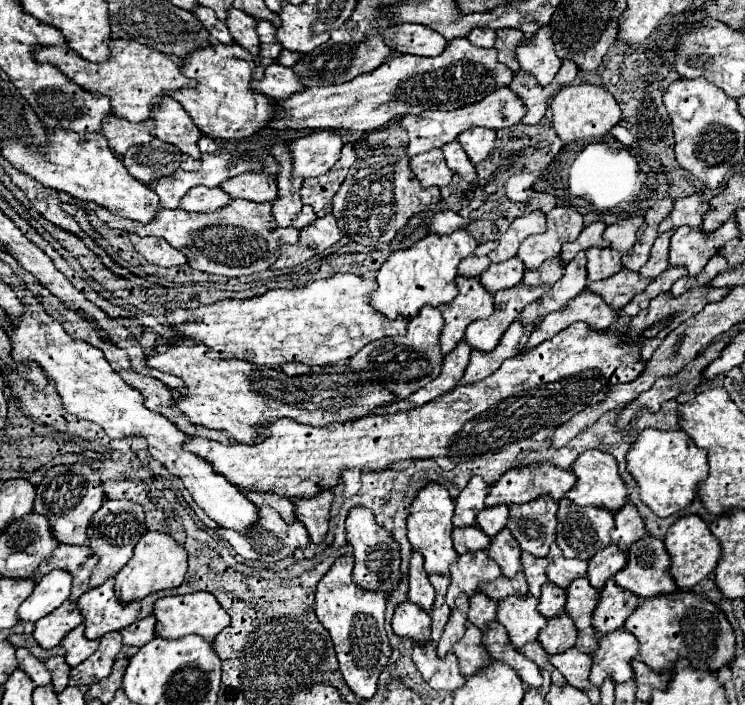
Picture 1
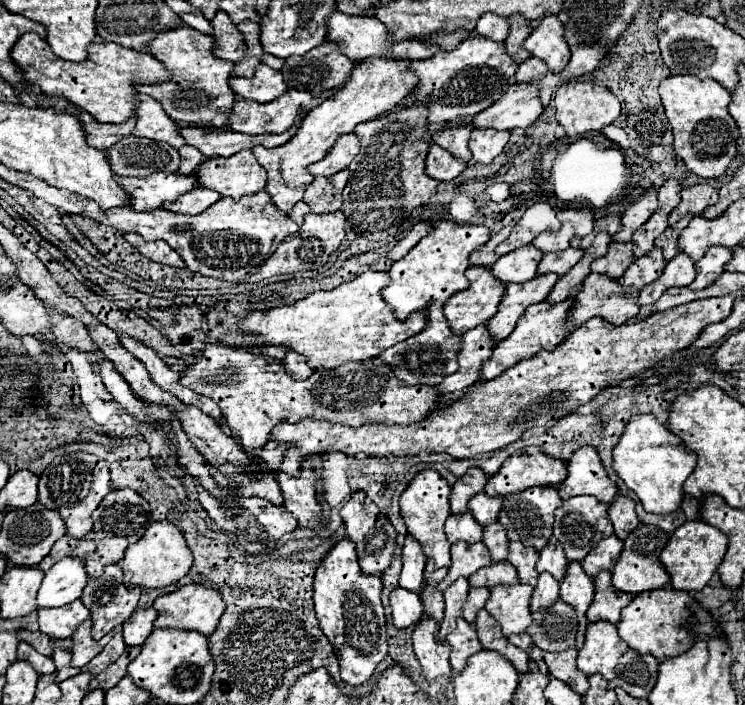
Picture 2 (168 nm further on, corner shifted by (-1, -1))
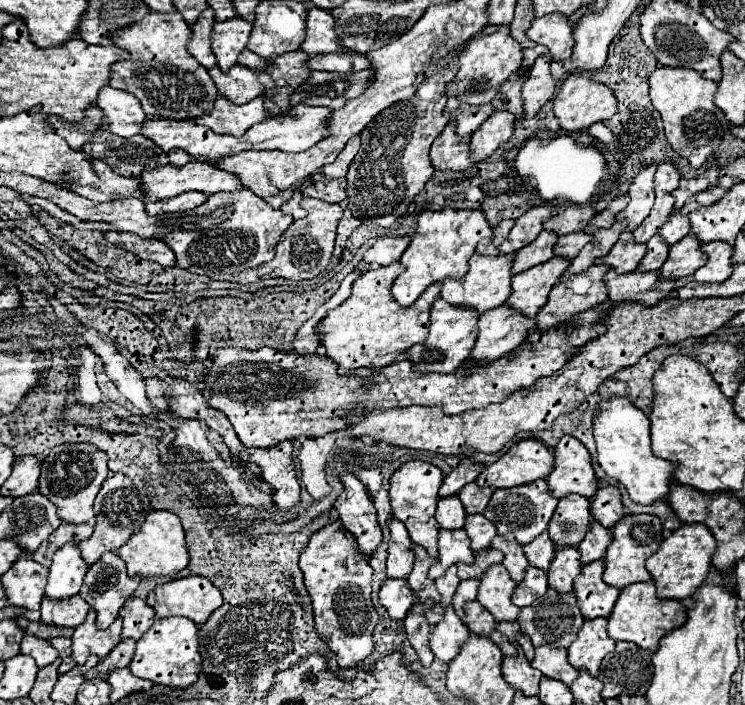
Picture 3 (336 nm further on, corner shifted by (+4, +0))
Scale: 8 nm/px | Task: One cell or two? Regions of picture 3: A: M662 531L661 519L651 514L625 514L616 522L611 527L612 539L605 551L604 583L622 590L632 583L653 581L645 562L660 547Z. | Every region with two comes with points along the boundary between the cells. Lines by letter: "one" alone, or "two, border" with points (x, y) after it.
A: one

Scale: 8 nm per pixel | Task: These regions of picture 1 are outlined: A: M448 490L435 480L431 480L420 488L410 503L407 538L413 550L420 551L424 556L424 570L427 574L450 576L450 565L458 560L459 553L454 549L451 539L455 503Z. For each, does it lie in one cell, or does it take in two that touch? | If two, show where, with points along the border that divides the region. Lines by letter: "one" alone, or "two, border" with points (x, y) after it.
A: one

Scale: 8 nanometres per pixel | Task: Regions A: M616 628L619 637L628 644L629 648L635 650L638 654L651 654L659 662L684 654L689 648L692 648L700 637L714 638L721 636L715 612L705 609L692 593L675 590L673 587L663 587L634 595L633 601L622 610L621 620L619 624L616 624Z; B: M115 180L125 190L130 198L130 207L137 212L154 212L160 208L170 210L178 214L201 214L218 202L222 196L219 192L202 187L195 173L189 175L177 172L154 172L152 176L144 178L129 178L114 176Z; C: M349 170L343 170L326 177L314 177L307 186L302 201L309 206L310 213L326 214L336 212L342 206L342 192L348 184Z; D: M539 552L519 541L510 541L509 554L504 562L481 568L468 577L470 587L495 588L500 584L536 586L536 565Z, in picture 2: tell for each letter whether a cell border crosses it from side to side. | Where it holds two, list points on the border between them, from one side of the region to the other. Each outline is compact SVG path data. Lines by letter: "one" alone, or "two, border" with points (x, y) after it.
A: one
B: two, border (202, 187), (196, 187), (187, 191), (177, 199), (168, 201), (164, 207)
C: one
D: two, border (506, 560), (515, 568), (520, 583)

